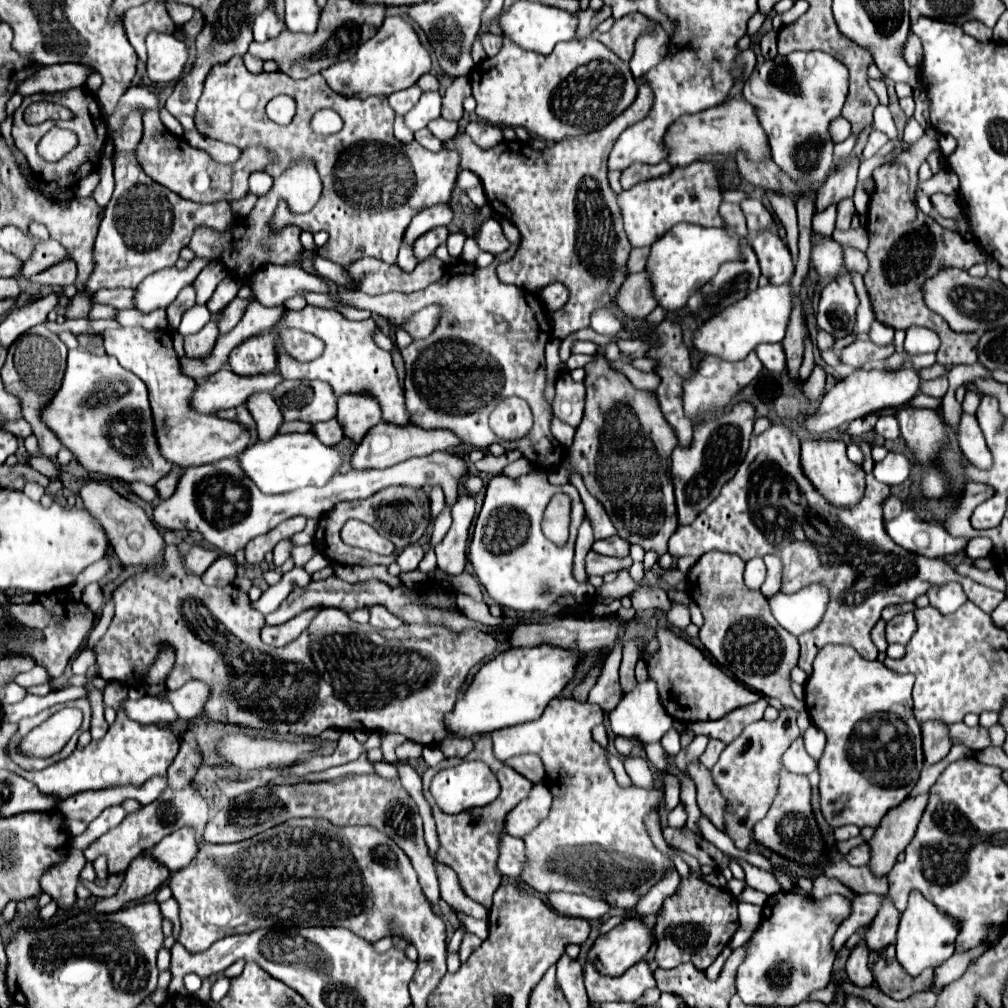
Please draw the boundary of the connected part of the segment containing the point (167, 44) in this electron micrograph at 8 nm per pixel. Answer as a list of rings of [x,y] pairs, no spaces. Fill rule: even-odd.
[[[152,32],[146,38],[148,46],[148,76],[152,82],[172,82],[182,76],[188,60],[188,48],[184,42],[170,34]]]

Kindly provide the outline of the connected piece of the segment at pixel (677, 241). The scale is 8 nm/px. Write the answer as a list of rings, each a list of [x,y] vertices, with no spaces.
[[[676,224],[670,232],[666,232],[656,244],[650,248],[650,256],[646,262],[648,278],[652,278],[652,294],[656,296],[658,306],[666,312],[674,312],[684,308],[688,296],[696,292],[696,288],[704,286],[716,272],[722,262],[736,260],[740,256],[740,242],[732,238],[726,228],[704,228],[696,224]]]

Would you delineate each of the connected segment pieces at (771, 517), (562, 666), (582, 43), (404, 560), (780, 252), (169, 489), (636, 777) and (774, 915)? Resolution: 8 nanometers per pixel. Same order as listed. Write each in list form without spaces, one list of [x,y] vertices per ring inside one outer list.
[[[772,424],[766,432],[756,436],[750,444],[750,450],[740,464],[738,472],[724,484],[720,490],[720,496],[704,510],[692,524],[678,526],[676,532],[670,536],[668,552],[674,558],[690,556],[700,558],[702,554],[710,550],[728,552],[740,556],[744,562],[752,558],[764,558],[766,554],[776,554],[782,558],[782,592],[794,594],[800,588],[806,588],[806,582],[822,582],[830,592],[830,602],[824,612],[824,620],[812,632],[804,632],[804,636],[798,638],[800,642],[800,662],[798,666],[810,676],[812,674],[812,660],[818,654],[820,648],[826,644],[848,644],[852,646],[864,660],[876,660],[878,650],[874,642],[870,640],[870,630],[880,620],[880,612],[890,604],[902,604],[902,602],[914,602],[920,594],[926,594],[930,584],[946,582],[946,580],[958,580],[968,596],[970,602],[974,602],[984,612],[992,612],[1000,600],[1004,600],[1004,592],[986,588],[982,584],[976,584],[970,578],[964,578],[954,572],[950,564],[946,564],[940,558],[926,558],[912,554],[904,548],[900,548],[896,542],[890,540],[890,536],[884,530],[882,522],[882,508],[880,502],[890,496],[890,488],[882,482],[878,482],[874,476],[866,476],[866,494],[864,500],[854,510],[840,510],[830,506],[818,492],[812,488],[808,478],[802,474],[800,468],[800,440],[782,424]]]
[[[548,644],[538,648],[508,648],[500,652],[474,674],[470,688],[456,700],[452,712],[444,718],[448,734],[454,738],[474,738],[540,718],[548,702],[574,680],[580,656],[582,652],[562,650]]]
[[[504,38],[502,50],[494,58],[484,58],[470,72],[470,86],[472,86],[472,96],[478,102],[476,114],[480,120],[502,128],[522,126],[530,134],[536,134],[546,142],[560,142],[564,138],[582,136],[604,128],[608,122],[620,116],[638,94],[638,84],[634,82],[626,62],[622,62],[612,50],[608,50],[596,38],[560,42],[556,44],[554,52],[548,56],[532,50],[524,50],[514,42],[510,42],[508,38]]]
[[[412,544],[412,546],[404,548],[404,552],[400,552],[400,556],[396,558],[396,564],[398,564],[402,570],[416,570],[422,558],[424,558],[422,546]]]
[[[762,230],[750,240],[762,274],[770,280],[770,284],[788,284],[794,274],[794,262],[788,246],[780,240],[772,230]]]
[[[174,468],[168,476],[164,476],[162,480],[158,480],[158,482],[156,482],[156,486],[154,486],[154,488],[160,492],[160,500],[168,500],[168,498],[174,494],[180,472],[182,472],[182,468]]]
[[[632,754],[624,760],[624,766],[626,766],[626,772],[628,776],[632,778],[632,782],[636,786],[642,786],[642,788],[654,788],[654,772],[648,764],[648,760],[642,756],[642,754]]]
[[[776,892],[766,900],[760,928],[752,938],[744,964],[738,968],[736,988],[746,1004],[796,1006],[832,978],[836,954],[830,940],[836,928],[850,916],[852,900],[836,894],[824,900],[808,900],[794,892]]]

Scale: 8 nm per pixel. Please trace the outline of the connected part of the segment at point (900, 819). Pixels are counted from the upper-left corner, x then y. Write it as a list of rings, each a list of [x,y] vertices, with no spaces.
[[[920,794],[916,798],[904,800],[884,816],[882,824],[868,842],[868,846],[872,848],[872,860],[868,862],[868,866],[874,876],[886,876],[892,870],[898,854],[912,840],[926,804],[928,794]]]

